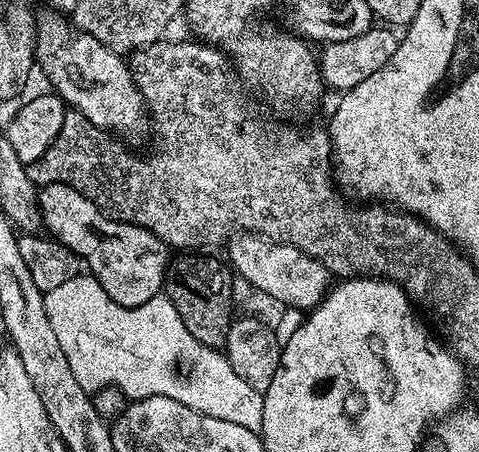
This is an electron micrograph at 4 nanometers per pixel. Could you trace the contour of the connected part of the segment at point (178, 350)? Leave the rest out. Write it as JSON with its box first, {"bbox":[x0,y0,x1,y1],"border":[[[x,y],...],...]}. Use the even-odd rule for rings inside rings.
{"bbox":[44,274,264,432],"border":[[[79,274],[61,286],[56,286],[56,290],[45,293],[45,297],[44,310],[48,314],[48,322],[52,322],[56,342],[60,342],[60,350],[64,350],[68,366],[72,366],[72,374],[76,374],[76,382],[80,382],[85,392],[97,394],[101,388],[115,384],[130,402],[153,396],[176,398],[176,402],[212,418],[236,422],[253,432],[261,429],[264,418],[262,393],[248,386],[248,382],[244,382],[244,378],[240,378],[240,374],[232,370],[219,349],[204,346],[196,342],[192,334],[188,334],[188,326],[184,326],[184,318],[180,318],[169,296],[159,294],[138,308],[125,308],[108,298],[104,286],[100,286],[100,282],[93,276]]]}

